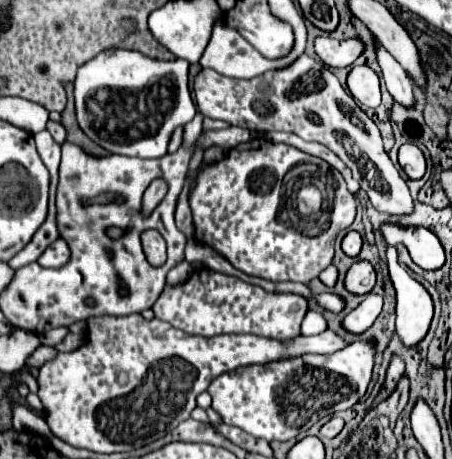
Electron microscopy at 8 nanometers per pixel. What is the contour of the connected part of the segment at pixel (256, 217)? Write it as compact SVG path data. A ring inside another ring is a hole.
M253 137L227 151L221 161L201 165L195 187L189 193L193 211L195 239L221 253L239 271L267 281L309 283L333 261L337 235L355 219L355 197L349 193L345 179L331 165L285 143L271 143L265 137ZM331 205L329 221L313 221L313 213Z

